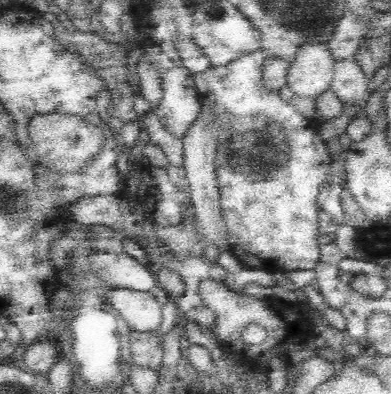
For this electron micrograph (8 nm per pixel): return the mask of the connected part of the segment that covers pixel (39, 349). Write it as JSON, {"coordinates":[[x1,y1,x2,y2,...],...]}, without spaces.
{"coordinates":[[40,338,40,340,32,342,30,346,26,346,26,350,22,354,20,366,24,366,28,372,48,376,50,374,50,368,56,362,58,362,56,344,50,342,50,340,46,340,46,338]]}

